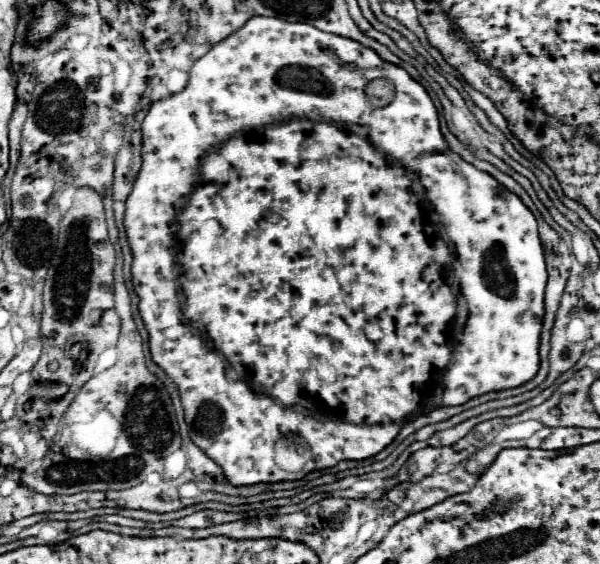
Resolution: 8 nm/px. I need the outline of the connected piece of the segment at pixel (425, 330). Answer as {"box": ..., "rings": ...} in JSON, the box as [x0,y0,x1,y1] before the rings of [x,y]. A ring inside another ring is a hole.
{"box":[124,17,548,487],"rings":[[[252,17],[252,19],[248,19],[248,21],[246,21],[246,25],[242,25],[242,27],[240,27],[240,29],[238,29],[238,31],[234,31],[234,33],[232,33],[232,37],[226,37],[226,39],[224,39],[224,41],[220,41],[220,43],[216,43],[216,45],[214,45],[214,47],[212,47],[212,49],[210,49],[210,51],[208,51],[208,53],[206,53],[206,55],[204,55],[204,57],[200,57],[200,59],[198,59],[198,61],[196,61],[196,63],[194,63],[194,65],[192,65],[192,69],[190,69],[190,81],[188,81],[188,85],[186,85],[186,89],[184,89],[184,91],[180,91],[180,93],[174,93],[174,95],[170,95],[170,97],[168,97],[168,99],[160,99],[160,101],[156,101],[156,103],[152,103],[152,107],[150,107],[150,111],[148,111],[148,115],[146,115],[146,117],[144,117],[144,121],[142,121],[142,169],[140,169],[140,173],[138,173],[138,177],[136,177],[136,181],[134,181],[134,189],[132,189],[132,193],[130,193],[130,195],[128,195],[128,201],[126,201],[126,213],[124,213],[124,229],[126,229],[126,239],[128,239],[128,245],[130,245],[130,251],[132,251],[132,257],[134,257],[134,261],[132,261],[132,287],[134,287],[134,293],[136,293],[136,295],[138,295],[138,299],[140,299],[140,301],[138,301],[138,311],[140,311],[140,317],[142,317],[142,321],[144,321],[144,327],[146,327],[146,331],[148,331],[148,345],[150,345],[150,355],[152,355],[152,361],[154,361],[154,363],[156,363],[156,365],[158,365],[158,367],[160,367],[160,369],[162,369],[162,371],[164,371],[164,373],[166,373],[166,375],[168,375],[168,377],[170,377],[170,379],[172,379],[172,381],[174,381],[174,383],[176,383],[176,387],[178,387],[178,393],[180,393],[180,399],[182,399],[182,407],[184,407],[184,419],[186,419],[186,423],[188,423],[188,429],[190,429],[190,439],[192,439],[192,441],[194,441],[194,443],[196,443],[196,445],[198,445],[198,447],[200,447],[200,449],[202,449],[202,451],[204,451],[204,453],[206,453],[206,455],[208,455],[208,457],[210,457],[210,459],[212,459],[212,461],[214,461],[214,463],[216,463],[216,465],[218,465],[218,467],[220,467],[220,469],[222,469],[222,471],[224,471],[224,477],[226,477],[226,479],[228,479],[228,481],[230,481],[230,483],[232,483],[232,485],[234,485],[234,487],[242,487],[242,485],[256,485],[256,483],[278,483],[278,481],[296,481],[296,479],[302,479],[302,477],[304,477],[304,475],[308,475],[308,473],[310,473],[310,471],[316,471],[316,469],[328,469],[328,467],[334,467],[334,465],[338,465],[338,463],[340,463],[340,461],[362,461],[362,459],[370,459],[370,457],[374,457],[374,455],[376,455],[376,453],[380,453],[380,451],[382,451],[382,449],[384,449],[384,447],[388,447],[388,445],[390,445],[390,443],[392,443],[392,441],[394,441],[394,439],[396,439],[396,435],[398,435],[398,433],[400,433],[400,429],[402,429],[402,425],[400,425],[400,423],[398,423],[398,421],[406,421],[406,417],[408,417],[408,419],[410,419],[410,417],[412,417],[412,413],[414,413],[414,411],[416,411],[416,409],[418,409],[418,405],[420,405],[420,403],[418,403],[418,401],[424,401],[424,399],[426,399],[426,397],[428,397],[428,391],[430,391],[430,387],[432,387],[432,385],[434,385],[434,383],[436,383],[436,381],[432,381],[432,379],[434,379],[434,373],[440,373],[440,371],[442,371],[442,369],[444,369],[444,367],[446,367],[446,365],[448,365],[448,363],[450,363],[450,365],[448,365],[448,367],[446,367],[446,371],[444,371],[444,377],[442,377],[442,385],[444,385],[444,405],[446,405],[446,401],[448,401],[448,407],[452,407],[452,405],[462,405],[462,403],[466,403],[466,401],[470,401],[470,399],[474,399],[474,397],[478,397],[478,395],[484,395],[484,393],[490,393],[490,391],[502,391],[502,389],[514,389],[514,387],[520,387],[520,385],[524,385],[524,383],[528,383],[528,381],[530,381],[530,379],[534,379],[534,377],[536,377],[536,373],[538,373],[538,369],[540,369],[540,355],[538,355],[538,347],[540,347],[540,333],[542,333],[542,319],[544,319],[544,289],[546,289],[546,283],[548,283],[548,273],[546,273],[546,263],[544,263],[544,249],[542,249],[542,243],[540,243],[540,237],[538,237],[538,229],[536,229],[536,219],[534,219],[534,215],[532,215],[532,211],[530,211],[530,209],[528,209],[528,207],[526,207],[526,205],[524,205],[524,203],[522,203],[522,199],[520,199],[520,197],[518,197],[518,195],[516,195],[516,193],[512,193],[512,191],[508,191],[508,189],[506,189],[506,187],[502,187],[502,185],[500,185],[500,183],[498,183],[498,181],[496,181],[496,179],[494,179],[494,177],[492,177],[492,175],[490,175],[490,173],[484,173],[484,171],[478,171],[478,169],[476,169],[476,167],[474,167],[474,165],[470,165],[470,163],[468,163],[468,161],[464,161],[464,159],[462,159],[462,157],[460,157],[460,155],[458,155],[458,153],[454,153],[454,151],[452,151],[452,149],[450,149],[450,147],[448,147],[448,143],[446,143],[446,141],[444,141],[444,137],[442,137],[442,133],[440,133],[440,121],[438,121],[438,111],[436,111],[436,107],[434,107],[434,103],[432,103],[432,99],[430,99],[430,95],[428,95],[428,93],[426,93],[426,89],[424,89],[424,87],[422,87],[422,85],[420,85],[420,83],[418,83],[418,81],[414,81],[414,79],[412,79],[412,77],[410,77],[410,75],[408,75],[408,73],[406,73],[406,71],[404,71],[404,69],[402,69],[402,67],[400,67],[400,65],[394,65],[394,63],[388,63],[388,61],[384,61],[384,59],[382,59],[382,57],[380,57],[380,55],[378,55],[378,53],[376,53],[376,51],[374,51],[374,49],[370,49],[370,47],[366,47],[366,45],[362,45],[362,43],[358,43],[358,41],[354,41],[354,39],[348,39],[348,37],[340,37],[340,35],[334,35],[334,33],[326,33],[326,31],[320,31],[320,29],[316,29],[316,27],[314,27],[314,25],[308,25],[308,23],[290,23],[290,21],[282,21],[282,19],[278,19],[278,17]],[[378,77],[384,77],[384,79],[390,79],[390,81],[392,81],[392,83],[394,83],[394,87],[396,87],[396,95],[394,95],[394,101],[392,101],[392,103],[390,103],[390,105],[386,105],[386,107],[372,107],[372,105],[370,105],[370,103],[368,103],[368,99],[366,99],[366,93],[364,93],[364,87],[366,87],[366,85],[368,85],[368,83],[370,83],[370,81],[372,81],[372,79],[378,79]],[[334,121],[340,121],[340,123],[352,123],[352,125],[360,125],[360,127],[364,127],[364,125],[366,125],[366,127],[370,127],[370,133],[368,133],[368,139],[370,139],[370,141],[368,141],[368,139],[366,139],[366,137],[360,137],[360,135],[356,135],[356,133],[352,133],[352,131],[350,131],[350,129],[346,129],[346,127],[344,127],[344,125],[340,125],[340,123],[334,123]],[[256,127],[260,127],[260,129],[258,129],[258,131],[254,131],[254,133],[250,133],[250,135],[238,135],[238,133],[244,133],[244,131],[248,131],[248,129],[256,129]],[[400,165],[402,165],[402,167],[408,167],[408,168],[410,168],[410,169],[411,169],[411,171],[413,171],[413,172],[414,172],[414,173],[415,173],[415,174],[416,174],[416,175],[417,175],[417,176],[418,176],[418,177],[419,177],[419,180],[420,180],[420,183],[421,183],[421,186],[422,186],[422,187],[423,187],[423,191],[424,191],[424,196],[423,196],[423,198],[422,198],[422,199],[420,199],[420,197],[418,197],[418,195],[416,195],[416,193],[414,193],[414,189],[412,189],[412,179],[410,179],[410,177],[408,177],[408,175],[406,175],[406,171],[404,171],[404,169],[402,169],[402,167],[400,167]],[[186,195],[188,195],[188,201],[186,201],[186,205],[184,205],[184,209],[182,209],[182,211],[180,211],[180,213],[178,213],[178,217],[176,217],[176,209],[178,209],[178,205],[180,205],[180,203],[182,203],[182,199],[184,199],[184,197],[186,197]],[[422,200],[423,200],[423,201],[425,201],[425,202],[427,202],[427,203],[432,203],[432,205],[434,205],[434,214],[433,214],[433,212],[424,212],[424,209],[422,209]],[[431,222],[432,222],[432,224],[433,224],[433,225],[440,225],[440,226],[441,226],[441,227],[440,227],[440,228],[441,228],[441,229],[440,229],[440,230],[439,230],[439,231],[441,231],[441,233],[442,233],[442,234],[438,234],[438,235],[431,235],[431,231],[430,231],[430,228],[431,228]],[[176,223],[178,223],[178,239],[180,239],[180,251],[178,251],[178,265],[176,265],[176,253],[174,253],[174,245],[172,245],[172,235],[174,235],[174,231],[176,231]],[[448,243],[452,243],[452,246],[453,246],[453,247],[454,247],[454,249],[456,249],[456,255],[458,255],[458,257],[456,257],[456,261],[454,261],[454,255],[452,255],[452,251],[450,251],[450,249],[448,249]],[[452,261],[454,261],[454,273],[456,273],[456,277],[460,277],[460,291],[462,291],[462,295],[464,295],[464,299],[466,299],[466,301],[468,301],[468,311],[470,311],[470,315],[468,315],[468,323],[466,323],[466,326],[465,326],[465,327],[464,327],[464,329],[463,329],[463,330],[462,330],[462,331],[460,331],[460,332],[459,332],[459,333],[457,333],[457,334],[456,334],[456,339],[455,339],[455,338],[453,338],[453,342],[452,342],[452,343],[451,343],[451,342],[450,342],[450,323],[452,323],[452,319],[454,319],[454,317],[456,317],[456,307],[458,307],[458,291],[454,291],[454,281],[446,281],[446,273],[444,273],[444,271],[446,271],[446,269],[448,269],[448,267],[446,267],[446,265],[450,265],[450,263],[452,263]],[[178,275],[180,275],[180,295],[184,295],[184,299],[182,299],[182,311],[180,311],[180,301],[178,301],[178,297],[176,297],[176,287],[178,287]],[[204,337],[206,337],[206,339],[210,339],[210,341],[212,341],[212,345],[214,345],[214,347],[216,347],[216,349],[218,349],[218,351],[220,351],[220,353],[222,353],[222,355],[224,355],[224,357],[226,357],[226,359],[228,359],[228,361],[230,361],[230,365],[232,365],[232,367],[234,367],[234,369],[236,369],[236,373],[238,373],[238,375],[240,375],[240,379],[246,379],[246,381],[248,381],[248,383],[250,383],[250,385],[252,385],[252,387],[256,387],[256,389],[258,389],[258,391],[262,391],[262,393],[264,393],[264,395],[258,395],[258,391],[256,391],[256,389],[252,389],[252,387],[248,387],[248,385],[246,385],[246,383],[244,383],[244,381],[232,381],[232,378],[231,378],[231,377],[230,377],[230,376],[228,376],[228,375],[229,375],[229,374],[227,374],[227,371],[228,371],[228,370],[226,370],[226,363],[224,363],[224,359],[222,359],[222,357],[220,357],[220,353],[218,353],[218,351],[216,351],[216,349],[206,349],[206,347],[204,347]],[[308,405],[312,405],[312,409],[314,409],[314,415],[312,415],[312,417],[308,417],[308,415],[302,415],[302,413],[298,413],[298,411],[294,411],[294,409],[286,409],[286,407],[298,407],[298,409],[300,409],[300,407],[308,407]],[[318,409],[326,409],[326,411],[324,411],[324,413],[332,413],[332,411],[334,411],[334,413],[336,413],[336,415],[338,415],[338,417],[340,417],[340,419],[344,419],[344,421],[346,421],[346,423],[344,423],[344,421],[332,421],[332,419],[328,419],[328,421],[326,421],[326,419],[314,419],[314,417],[316,417],[316,413],[318,413]],[[286,433],[296,433],[296,435],[302,435],[302,437],[304,437],[304,439],[306,439],[306,443],[308,443],[308,447],[310,447],[310,451],[312,451],[312,459],[310,459],[310,461],[306,461],[306,465],[304,465],[304,469],[302,469],[302,471],[298,471],[298,473],[288,473],[288,471],[284,471],[284,469],[280,469],[280,467],[278,467],[278,465],[276,465],[276,463],[274,463],[274,443],[276,443],[276,441],[278,441],[278,439],[280,439],[280,437],[282,437],[282,435],[286,435]]]}

